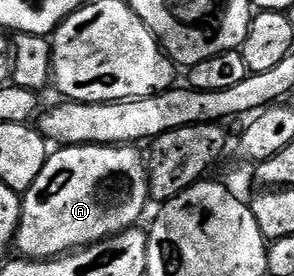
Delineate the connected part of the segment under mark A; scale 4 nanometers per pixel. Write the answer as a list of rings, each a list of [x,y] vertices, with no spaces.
[[[73,144],[53,151],[42,166],[42,174],[23,193],[20,202],[20,224],[16,227],[16,248],[21,257],[30,260],[54,260],[99,240],[109,240],[119,232],[137,227],[144,216],[144,207],[150,204],[148,166],[145,153],[136,146],[110,144]]]

